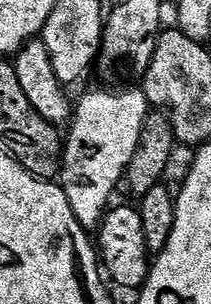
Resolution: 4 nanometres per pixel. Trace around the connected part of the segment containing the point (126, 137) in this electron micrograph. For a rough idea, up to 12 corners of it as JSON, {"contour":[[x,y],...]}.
{"contour":[[136,88],[77,101],[59,185],[103,222],[150,107]]}

